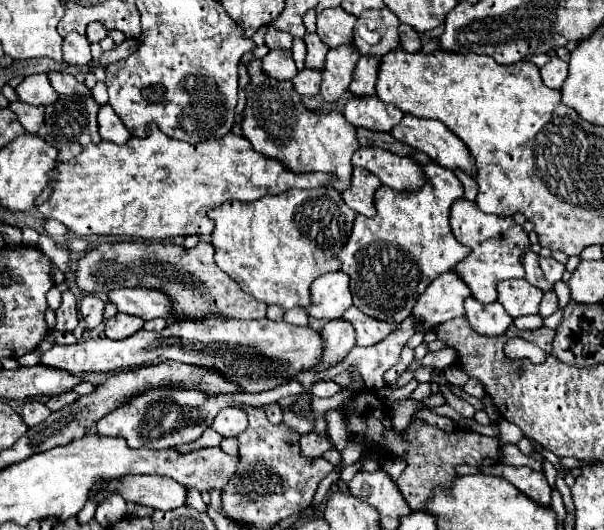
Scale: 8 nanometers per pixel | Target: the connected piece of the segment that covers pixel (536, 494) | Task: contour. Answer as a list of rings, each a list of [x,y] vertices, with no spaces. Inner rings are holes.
[[[501,463],[495,467],[480,467],[480,471],[483,474],[501,475],[535,503],[547,507],[551,505],[551,487],[541,471],[533,471],[529,467],[507,467]]]

